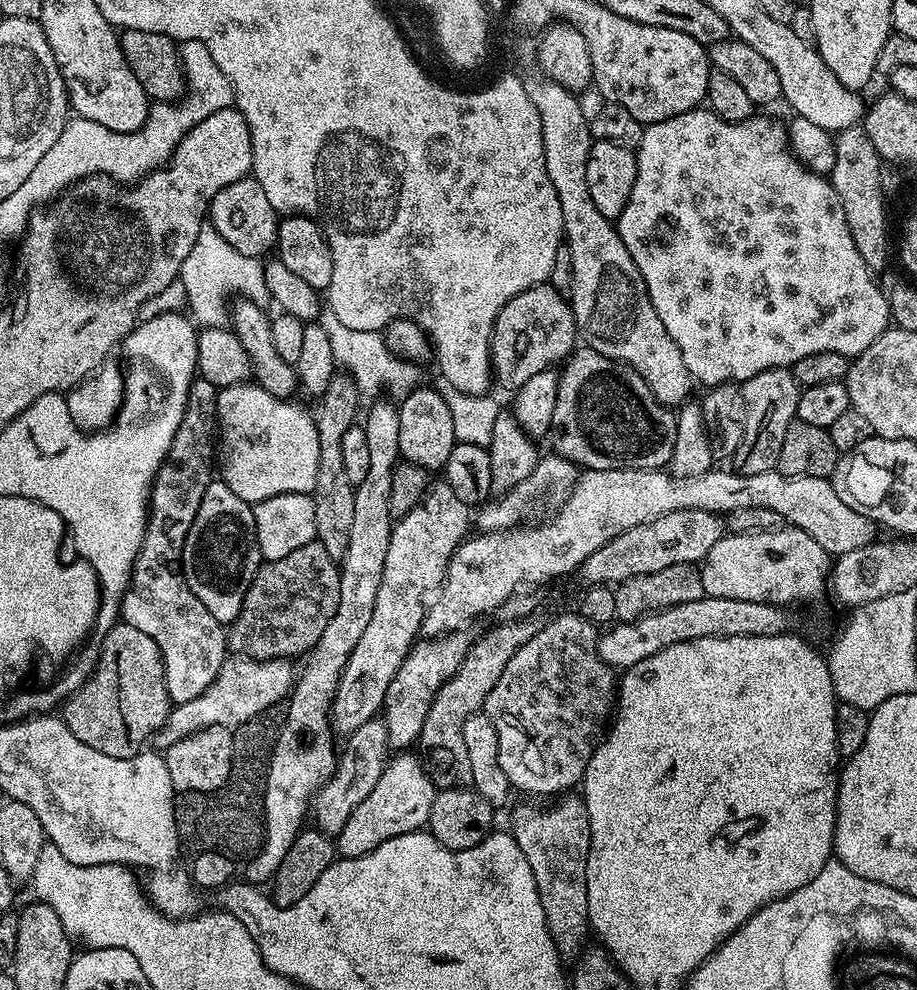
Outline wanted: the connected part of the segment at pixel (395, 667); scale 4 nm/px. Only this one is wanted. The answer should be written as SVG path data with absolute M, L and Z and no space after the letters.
M447 482L439 483L433 483L429 487L422 502L418 502L418 506L410 510L410 514L399 517L393 523L390 546L386 546L386 566L382 566L382 582L378 585L378 598L374 598L374 614L370 614L370 623L366 626L362 638L358 638L358 646L354 646L342 670L332 699L330 724L337 733L340 731L341 734L347 734L358 730L362 722L373 719L383 709L386 690L390 690L390 682L394 674L398 674L402 662L407 658L408 652L413 648L423 629L428 605L435 602L437 594L440 593L440 587L444 585L450 558L456 552L458 545L469 535L469 505L464 504L462 498L454 494L454 490L450 490Z

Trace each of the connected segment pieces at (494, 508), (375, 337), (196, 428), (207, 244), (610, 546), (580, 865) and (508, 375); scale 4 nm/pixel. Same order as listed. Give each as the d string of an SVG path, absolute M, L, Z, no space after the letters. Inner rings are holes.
M555 454L541 455L540 461L534 466L530 478L522 478L518 486L503 493L499 499L492 498L475 513L474 524L481 533L506 532L513 528L531 525L533 522L543 521L553 513L564 507L568 495L578 479L577 465ZM500 500L500 501L496 501ZM532 520L532 521L531 521Z
M325 311L322 323L330 338L330 346L334 349L337 365L356 383L361 397L376 398L381 395L380 388L388 388L387 395L392 398L403 398L412 393L421 383L420 372L415 363L394 358L389 351L387 341L380 332L370 330L350 330L332 312Z
M199 378L192 381L184 417L168 459L152 484L148 525L122 605L123 623L134 626L134 630L142 630L142 634L150 634L150 638L158 642L166 690L173 705L190 702L207 690L210 682L218 678L218 670L222 670L230 652L225 625L220 624L198 598L194 598L194 590L190 590L183 575L177 571L182 564L186 534L198 514L202 494L206 494L206 486L214 479L217 391L210 382ZM172 568L176 568L176 572Z
M210 224L200 228L194 247L182 264L178 279L186 288L187 309L199 327L225 327L230 318L228 299L231 296L259 304L269 299L263 261L259 257L238 253Z
M695 508L671 512L662 518L654 518L654 522L634 526L634 530L618 534L618 538L606 542L606 546L594 550L594 554L586 558L582 569L585 580L583 583L588 586L615 586L621 580L629 580L642 574L654 574L654 570L666 570L666 566L699 565L726 535L726 528L720 520L723 519L715 512Z
M564 794L549 804L552 804L549 808L535 808L532 804L524 804L521 808L514 809L510 834L518 842L522 854L526 854L526 862L530 862L550 938L556 943L558 954L565 961L572 962L584 951L584 939L590 936L586 898L590 818L583 795Z
M548 282L522 290L498 314L492 331L492 375L497 385L515 390L534 374L549 371L552 364L567 361L578 344L576 319L565 293Z

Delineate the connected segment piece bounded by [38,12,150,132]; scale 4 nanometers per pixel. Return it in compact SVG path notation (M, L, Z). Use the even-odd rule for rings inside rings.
M54 12L39 14L41 26L48 26L44 31L50 50L54 50L54 62L62 74L64 89L68 95L69 109L79 119L98 122L106 130L115 132L136 132L146 122L150 101L144 93L142 82L130 70L126 54L122 54L120 37L117 29L104 28L104 34L84 36L76 26L54 26Z

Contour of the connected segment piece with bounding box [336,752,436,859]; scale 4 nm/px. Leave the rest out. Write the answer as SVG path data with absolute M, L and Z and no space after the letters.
M402 752L395 755L385 765L384 772L369 797L346 820L345 826L336 837L337 853L343 859L365 856L382 842L419 831L427 825L436 787L425 763L412 754L414 753Z

